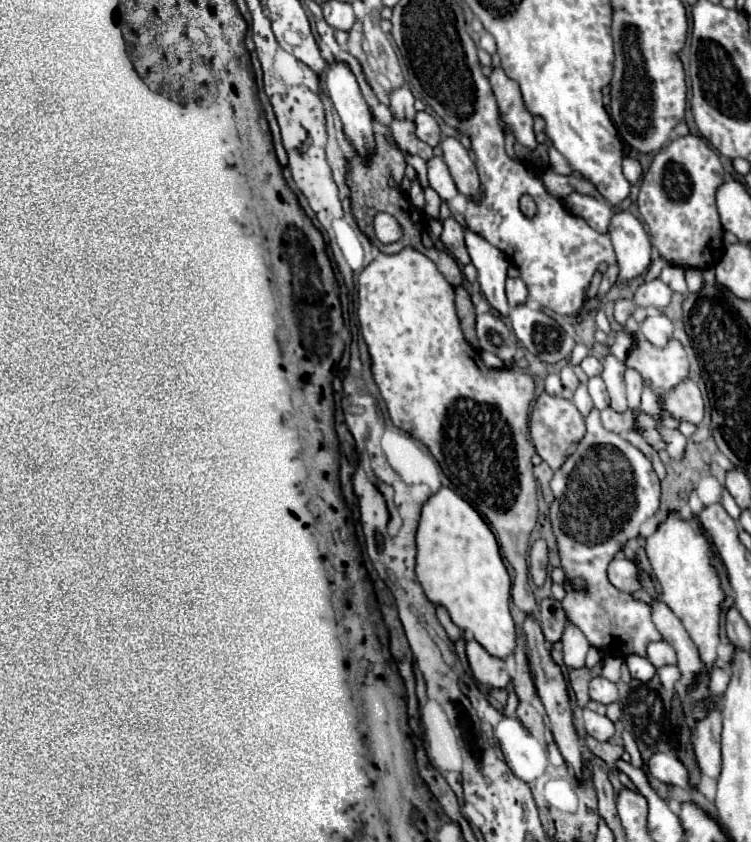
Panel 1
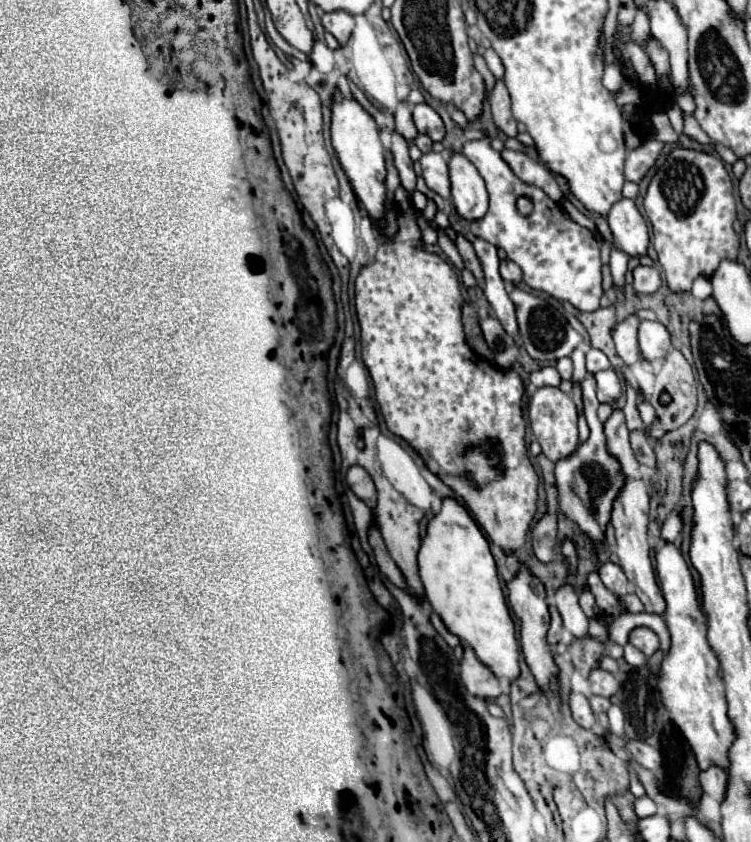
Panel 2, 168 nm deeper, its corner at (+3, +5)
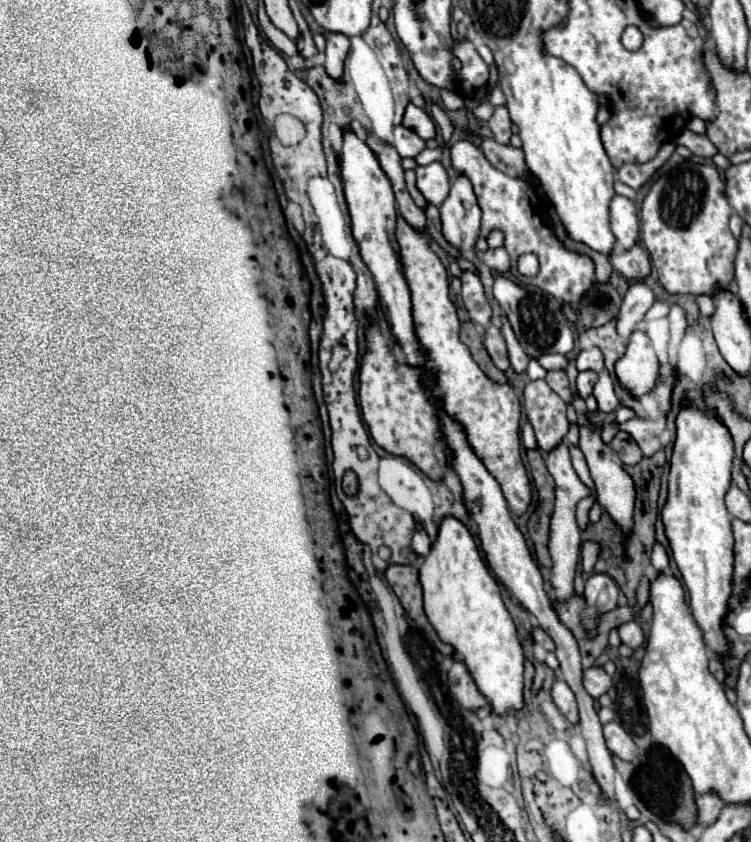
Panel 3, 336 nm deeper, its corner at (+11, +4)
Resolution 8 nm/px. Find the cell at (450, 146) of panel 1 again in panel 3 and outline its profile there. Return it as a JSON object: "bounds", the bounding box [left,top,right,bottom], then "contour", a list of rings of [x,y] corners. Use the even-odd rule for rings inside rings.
{"bounds":[439,174,481,250],"contour":[[[459,174],[455,178],[455,182],[451,184],[451,192],[439,210],[443,236],[447,238],[447,242],[459,250],[473,250],[479,234],[481,208],[465,174]]]}

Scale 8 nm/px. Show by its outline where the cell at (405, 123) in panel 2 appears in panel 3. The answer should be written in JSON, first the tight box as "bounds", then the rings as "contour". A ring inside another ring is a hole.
{"bounds":[393,124,425,158],"contour":[[[399,124],[393,130],[393,146],[397,148],[399,156],[415,158],[425,148],[425,140],[421,140],[419,136],[415,136],[415,132],[411,132],[409,128]]]}

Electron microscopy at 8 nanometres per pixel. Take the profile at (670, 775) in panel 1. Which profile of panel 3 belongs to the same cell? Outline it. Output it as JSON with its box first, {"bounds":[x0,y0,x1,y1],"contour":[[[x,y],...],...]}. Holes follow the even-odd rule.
{"bounds":[603,722,639,762],"contour":[[[609,722],[603,726],[603,732],[605,732],[605,742],[607,742],[607,748],[619,756],[621,760],[625,762],[631,762],[633,758],[639,756],[639,748],[635,746],[635,742],[631,740],[631,736],[623,730],[623,726],[619,726],[617,722]]]}

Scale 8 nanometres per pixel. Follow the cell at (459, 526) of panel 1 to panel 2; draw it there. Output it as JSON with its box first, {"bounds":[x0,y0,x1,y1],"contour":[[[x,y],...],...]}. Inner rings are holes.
{"bounds":[419,499,521,683],"contour":[[[443,499],[441,511],[427,525],[427,535],[419,549],[419,575],[423,581],[425,597],[431,605],[431,609],[441,617],[445,627],[453,635],[459,637],[463,647],[471,645],[477,659],[483,665],[487,665],[489,671],[497,679],[507,679],[509,683],[513,683],[521,673],[519,645],[515,639],[515,625],[509,615],[509,607],[507,607],[507,601],[505,601],[505,595],[503,595],[503,589],[499,583],[497,567],[495,567],[493,555],[489,551],[489,543],[483,537],[479,525],[471,519],[467,509],[463,505],[459,505],[455,499]]]}

